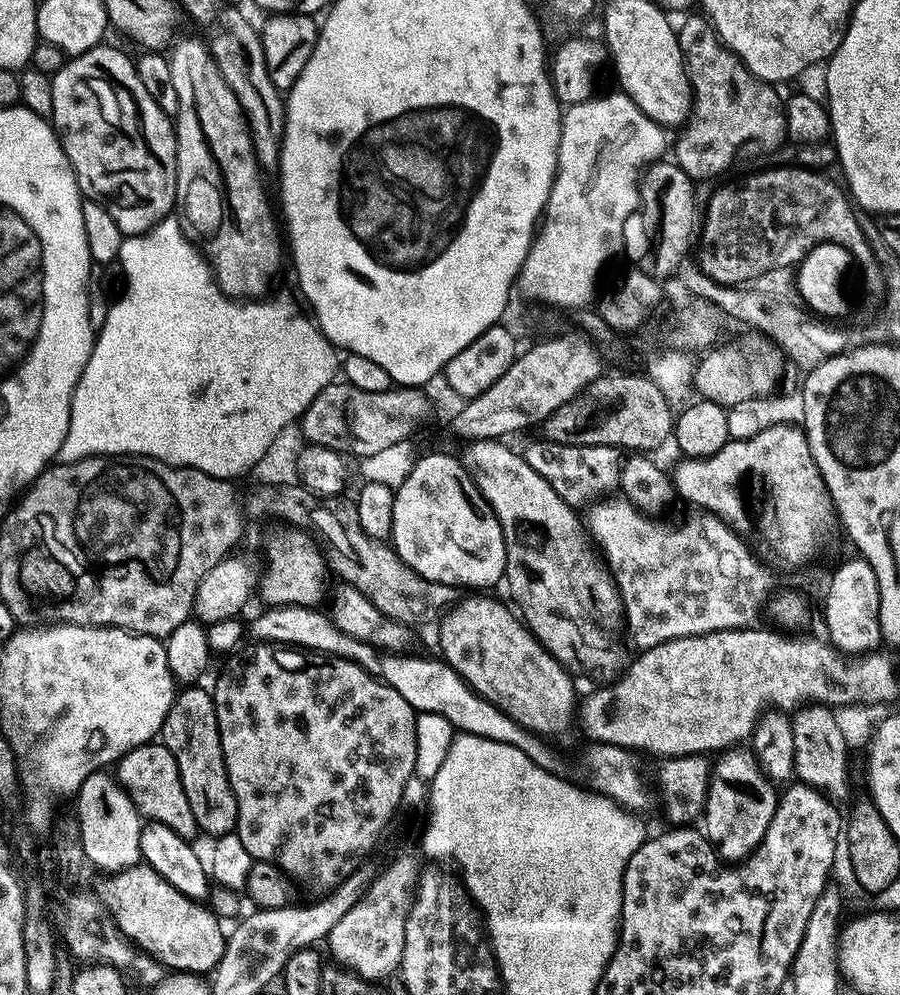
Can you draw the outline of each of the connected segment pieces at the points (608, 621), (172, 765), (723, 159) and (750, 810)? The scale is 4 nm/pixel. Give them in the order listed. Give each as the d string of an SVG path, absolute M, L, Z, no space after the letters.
M499 439L469 440L463 445L464 453L459 453L458 459L502 526L506 542L504 580L508 584L509 594L516 599L515 607L528 631L565 668L581 668L584 672L591 668L612 668L616 664L612 635L622 628L620 589L616 587L611 572L598 558L596 561L592 554L585 527L581 519L579 522L576 518L577 509L566 503L554 490L554 486L550 486L550 482L546 482L546 478L542 478L534 466L524 461L517 449L515 452L504 444L507 443Z
M149 742L130 750L115 765L114 775L145 821L170 826L174 834L189 842L195 841L198 829L194 813L190 810L190 802L186 798L186 790L182 790L178 762L174 762L174 754L170 754L164 743Z
M703 14L688 16L678 24L680 49L684 55L684 68L688 72L688 81L692 87L692 113L688 115L679 129L680 137L675 137L674 152L676 148L675 163L680 165L686 175L694 182L708 180L711 176L720 176L744 151L752 156L760 156L763 152L775 153L780 145L785 143L788 134L788 118L784 114L785 101L775 87L759 80L745 66L745 64L732 53L716 31L708 17Z
M725 750L719 753L711 769L711 784L702 815L702 828L721 861L743 862L762 842L774 818L778 799L776 788L777 785L764 775L751 751Z

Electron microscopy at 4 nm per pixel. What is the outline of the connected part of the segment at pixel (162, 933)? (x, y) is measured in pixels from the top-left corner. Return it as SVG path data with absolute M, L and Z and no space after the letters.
M138 863L132 868L128 868L123 873L111 875L104 884L102 899L108 905L116 924L128 940L132 941L141 952L152 957L157 964L168 970L176 972L190 972L193 974L211 973L216 964L222 958L226 932L220 929L221 921L217 919L215 913L208 906L199 900L192 900L186 894L174 890L162 874L158 874L150 865Z

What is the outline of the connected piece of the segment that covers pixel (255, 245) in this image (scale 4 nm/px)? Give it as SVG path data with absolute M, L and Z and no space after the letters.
M203 39L178 40L171 45L172 53L166 56L168 82L174 86L174 94L178 94L180 106L174 117L178 208L184 211L183 219L194 236L196 231L195 239L202 245L210 267L216 273L220 289L233 298L256 298L264 294L259 292L267 290L268 283L275 278L280 268L280 234L276 230L272 204L260 181L262 169L256 161L252 135L240 105L241 97L230 90L226 78L222 78L216 59Z

